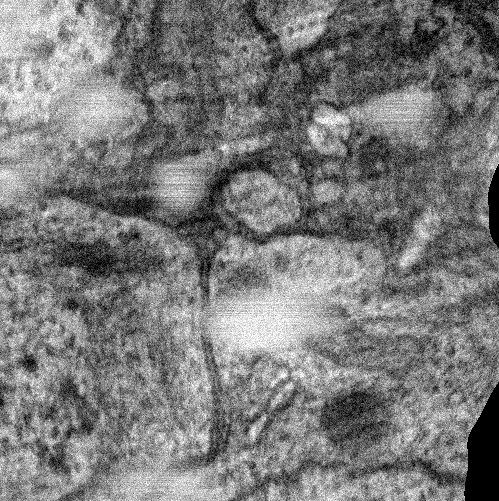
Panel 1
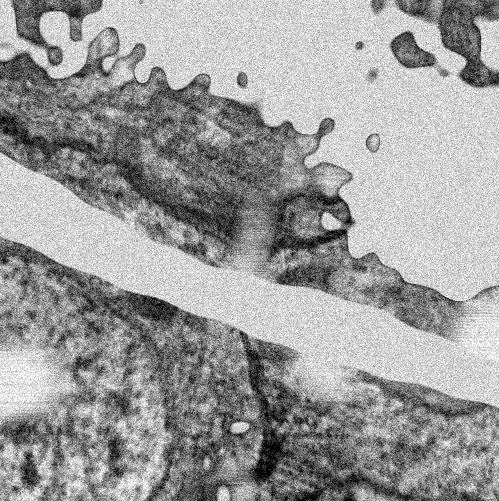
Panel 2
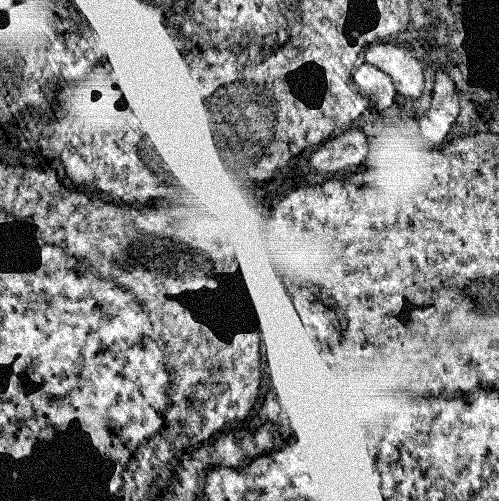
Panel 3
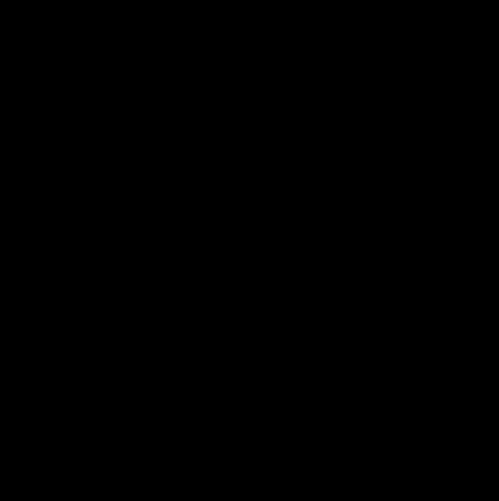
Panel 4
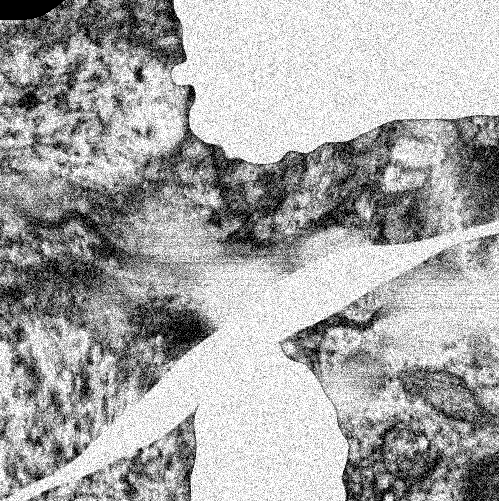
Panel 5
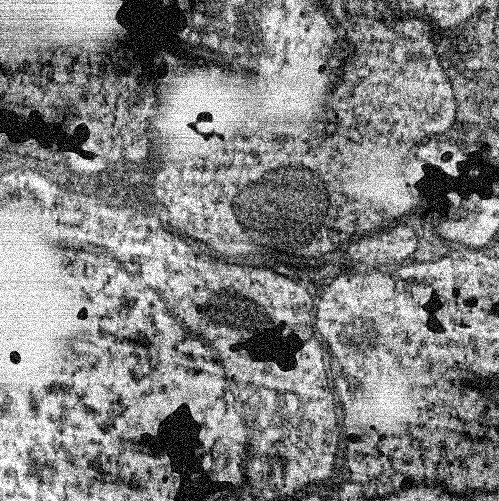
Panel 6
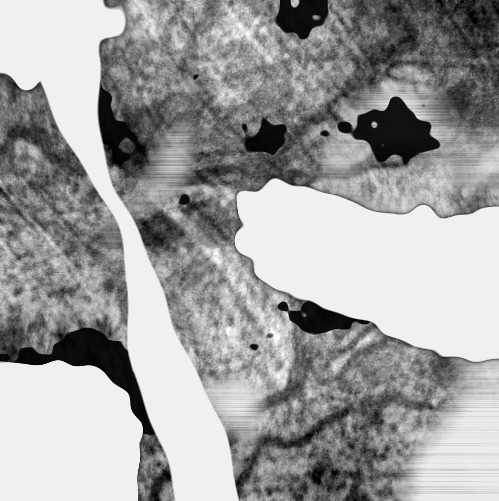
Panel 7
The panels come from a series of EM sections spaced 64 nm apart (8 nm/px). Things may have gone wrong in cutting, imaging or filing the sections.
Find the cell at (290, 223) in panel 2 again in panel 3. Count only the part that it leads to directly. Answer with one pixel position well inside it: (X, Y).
(349, 150)

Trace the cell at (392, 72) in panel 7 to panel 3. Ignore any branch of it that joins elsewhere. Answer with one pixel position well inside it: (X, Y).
(399, 63)

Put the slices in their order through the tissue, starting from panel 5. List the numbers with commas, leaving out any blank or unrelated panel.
5, 1, 7, 2, 6, 3

